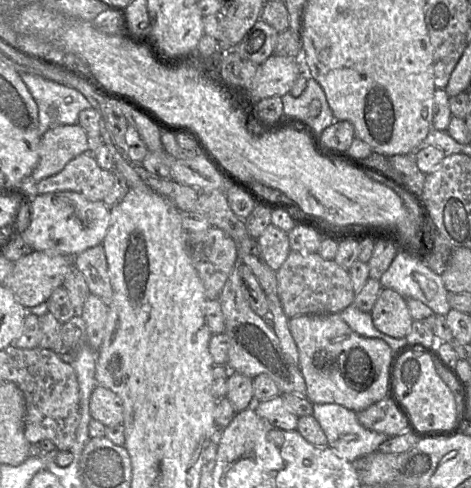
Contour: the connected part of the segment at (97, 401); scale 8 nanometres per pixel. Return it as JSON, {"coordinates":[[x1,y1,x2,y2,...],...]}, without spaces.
{"coordinates":[[97,386,89,402,89,410,93,419,105,426,123,424,123,404,120,397,112,390]]}

